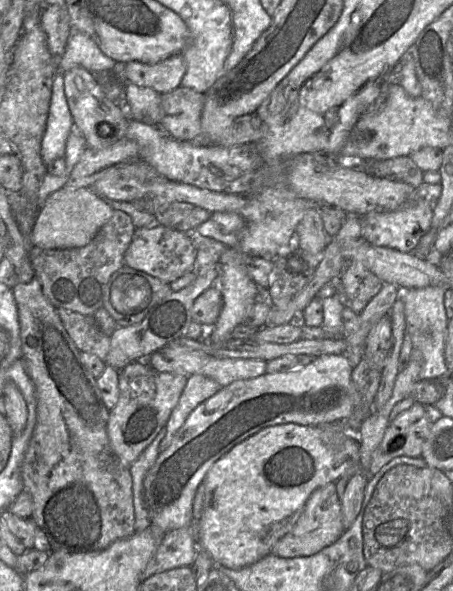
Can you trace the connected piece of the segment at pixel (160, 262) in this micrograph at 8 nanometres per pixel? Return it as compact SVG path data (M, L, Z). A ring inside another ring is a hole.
M159 223L153 227L136 228L132 240L124 253L125 265L169 284L184 274L195 271L196 258L197 250L185 232Z

